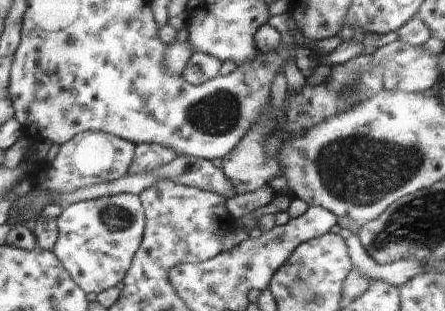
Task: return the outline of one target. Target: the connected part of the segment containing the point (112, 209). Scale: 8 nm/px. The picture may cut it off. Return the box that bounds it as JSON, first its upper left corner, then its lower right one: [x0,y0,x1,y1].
[52,192,146,294]

